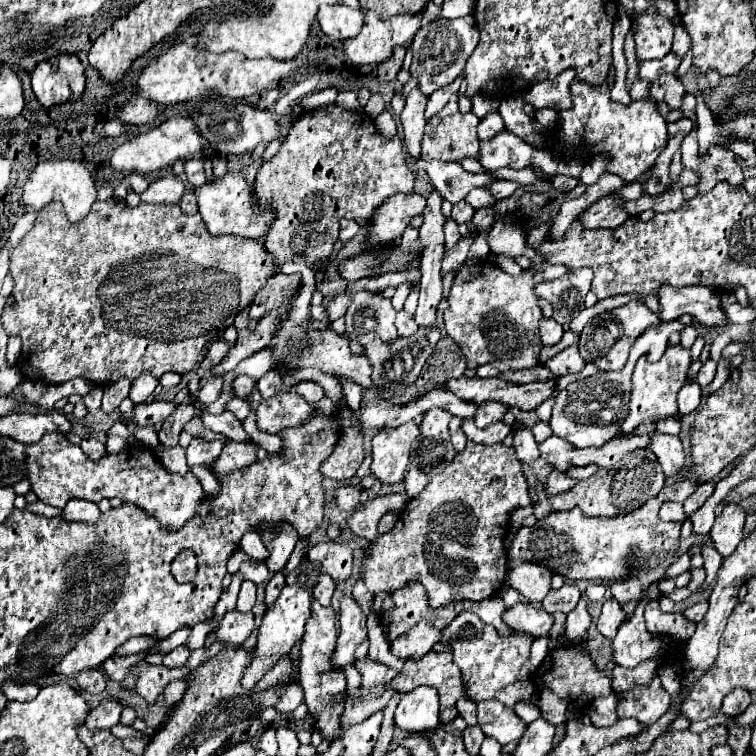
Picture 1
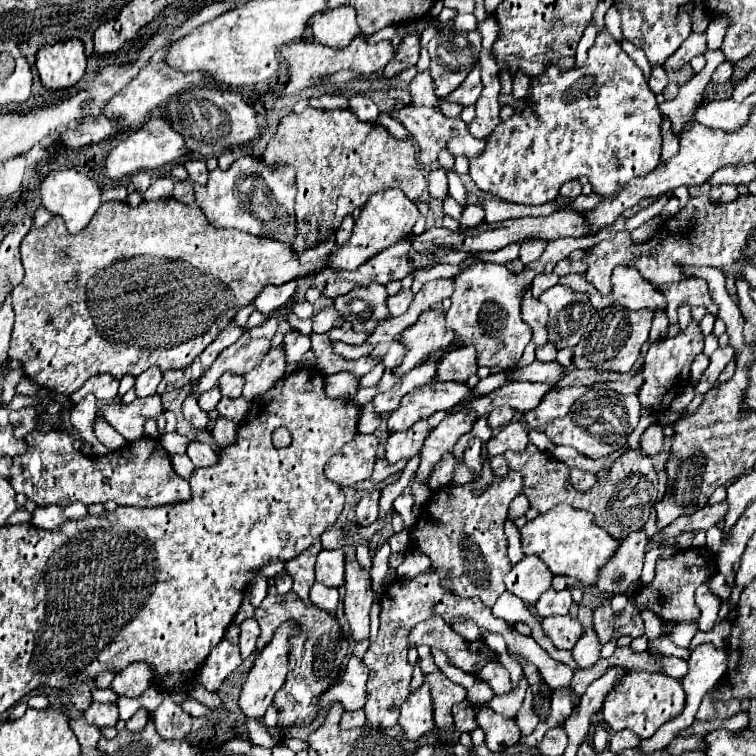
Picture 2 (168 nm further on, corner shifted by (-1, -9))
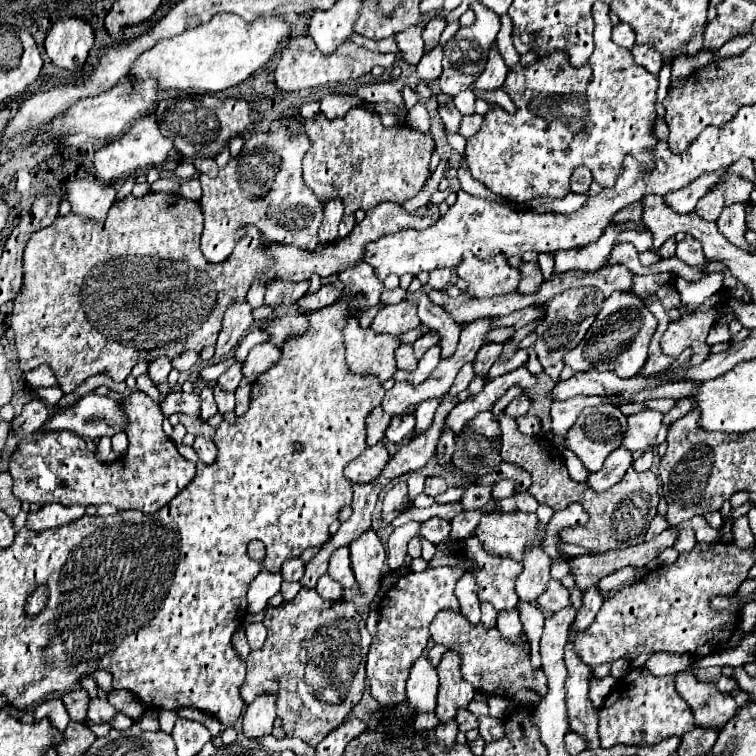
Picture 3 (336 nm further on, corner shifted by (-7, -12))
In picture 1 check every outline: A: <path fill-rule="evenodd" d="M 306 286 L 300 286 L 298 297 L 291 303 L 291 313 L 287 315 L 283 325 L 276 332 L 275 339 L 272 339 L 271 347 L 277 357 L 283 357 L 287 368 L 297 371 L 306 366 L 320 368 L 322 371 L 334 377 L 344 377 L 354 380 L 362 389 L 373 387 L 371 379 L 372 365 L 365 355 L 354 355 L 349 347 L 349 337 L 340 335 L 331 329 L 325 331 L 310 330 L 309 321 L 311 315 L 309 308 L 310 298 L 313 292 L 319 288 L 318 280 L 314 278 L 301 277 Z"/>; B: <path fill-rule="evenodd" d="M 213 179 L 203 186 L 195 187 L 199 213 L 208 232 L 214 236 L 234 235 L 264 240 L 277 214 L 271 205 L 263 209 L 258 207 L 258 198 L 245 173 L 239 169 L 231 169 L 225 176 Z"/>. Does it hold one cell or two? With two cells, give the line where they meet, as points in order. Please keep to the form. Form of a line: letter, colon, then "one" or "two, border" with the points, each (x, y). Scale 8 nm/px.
A: one
B: one

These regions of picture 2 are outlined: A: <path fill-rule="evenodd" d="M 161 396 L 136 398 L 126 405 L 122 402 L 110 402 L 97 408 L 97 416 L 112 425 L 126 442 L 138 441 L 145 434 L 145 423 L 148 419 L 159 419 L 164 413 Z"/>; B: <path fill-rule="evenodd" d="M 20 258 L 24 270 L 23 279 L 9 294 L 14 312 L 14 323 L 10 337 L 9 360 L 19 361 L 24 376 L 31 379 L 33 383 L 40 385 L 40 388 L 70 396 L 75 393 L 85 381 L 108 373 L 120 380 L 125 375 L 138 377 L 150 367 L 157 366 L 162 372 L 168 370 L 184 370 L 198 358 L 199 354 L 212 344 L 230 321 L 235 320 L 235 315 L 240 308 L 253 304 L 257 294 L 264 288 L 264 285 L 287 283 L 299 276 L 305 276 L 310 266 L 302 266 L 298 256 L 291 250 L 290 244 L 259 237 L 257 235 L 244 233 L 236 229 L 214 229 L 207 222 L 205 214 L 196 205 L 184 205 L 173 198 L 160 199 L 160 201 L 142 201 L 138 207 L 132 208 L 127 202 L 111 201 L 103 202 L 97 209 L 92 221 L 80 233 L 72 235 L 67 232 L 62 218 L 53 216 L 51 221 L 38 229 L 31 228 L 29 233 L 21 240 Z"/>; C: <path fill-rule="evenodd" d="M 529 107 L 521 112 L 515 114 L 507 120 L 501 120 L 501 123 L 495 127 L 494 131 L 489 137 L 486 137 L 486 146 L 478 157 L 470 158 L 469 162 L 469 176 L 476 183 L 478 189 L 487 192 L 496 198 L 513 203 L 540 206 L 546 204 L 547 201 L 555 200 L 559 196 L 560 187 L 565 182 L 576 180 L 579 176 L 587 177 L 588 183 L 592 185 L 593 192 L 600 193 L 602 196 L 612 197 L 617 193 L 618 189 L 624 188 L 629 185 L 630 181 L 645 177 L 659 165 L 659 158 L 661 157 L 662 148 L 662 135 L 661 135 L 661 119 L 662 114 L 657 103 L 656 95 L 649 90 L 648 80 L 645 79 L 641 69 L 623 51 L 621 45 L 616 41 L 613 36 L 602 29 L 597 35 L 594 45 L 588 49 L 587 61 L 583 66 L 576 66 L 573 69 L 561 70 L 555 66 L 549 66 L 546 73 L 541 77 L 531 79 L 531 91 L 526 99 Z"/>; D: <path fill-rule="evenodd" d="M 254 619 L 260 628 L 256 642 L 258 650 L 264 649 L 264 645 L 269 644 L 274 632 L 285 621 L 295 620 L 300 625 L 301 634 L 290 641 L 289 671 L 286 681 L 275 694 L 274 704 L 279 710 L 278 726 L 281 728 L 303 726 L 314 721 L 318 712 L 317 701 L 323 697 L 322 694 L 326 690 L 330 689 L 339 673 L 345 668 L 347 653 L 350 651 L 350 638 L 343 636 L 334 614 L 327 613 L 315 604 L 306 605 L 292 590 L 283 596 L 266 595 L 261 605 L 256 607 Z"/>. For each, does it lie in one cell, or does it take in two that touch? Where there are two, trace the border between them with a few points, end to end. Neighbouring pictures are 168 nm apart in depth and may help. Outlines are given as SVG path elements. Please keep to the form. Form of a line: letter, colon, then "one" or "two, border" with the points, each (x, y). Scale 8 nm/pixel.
A: one
B: one
C: one
D: one

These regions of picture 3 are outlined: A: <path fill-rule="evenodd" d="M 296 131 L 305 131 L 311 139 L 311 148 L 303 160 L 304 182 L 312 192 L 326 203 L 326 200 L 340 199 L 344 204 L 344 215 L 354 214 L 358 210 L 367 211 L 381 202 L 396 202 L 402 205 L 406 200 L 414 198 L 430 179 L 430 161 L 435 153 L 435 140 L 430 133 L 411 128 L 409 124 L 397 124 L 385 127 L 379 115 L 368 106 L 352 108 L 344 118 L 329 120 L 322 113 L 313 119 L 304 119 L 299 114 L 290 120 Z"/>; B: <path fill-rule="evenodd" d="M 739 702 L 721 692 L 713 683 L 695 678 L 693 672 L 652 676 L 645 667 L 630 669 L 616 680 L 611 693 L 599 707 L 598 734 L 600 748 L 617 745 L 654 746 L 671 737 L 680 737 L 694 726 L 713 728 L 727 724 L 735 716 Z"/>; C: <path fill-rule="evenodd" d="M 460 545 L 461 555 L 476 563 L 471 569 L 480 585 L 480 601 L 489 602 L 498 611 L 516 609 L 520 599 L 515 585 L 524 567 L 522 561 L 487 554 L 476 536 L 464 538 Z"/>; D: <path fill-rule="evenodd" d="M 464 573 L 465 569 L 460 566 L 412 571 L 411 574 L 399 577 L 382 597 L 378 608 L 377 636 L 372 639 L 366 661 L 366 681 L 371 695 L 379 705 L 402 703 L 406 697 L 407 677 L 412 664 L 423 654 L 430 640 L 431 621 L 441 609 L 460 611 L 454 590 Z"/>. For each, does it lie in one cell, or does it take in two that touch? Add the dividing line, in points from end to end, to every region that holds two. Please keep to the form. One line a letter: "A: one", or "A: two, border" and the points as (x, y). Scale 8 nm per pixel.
A: one
B: two, border (676, 675), (675, 690), (690, 708), (696, 724)
C: one
D: one

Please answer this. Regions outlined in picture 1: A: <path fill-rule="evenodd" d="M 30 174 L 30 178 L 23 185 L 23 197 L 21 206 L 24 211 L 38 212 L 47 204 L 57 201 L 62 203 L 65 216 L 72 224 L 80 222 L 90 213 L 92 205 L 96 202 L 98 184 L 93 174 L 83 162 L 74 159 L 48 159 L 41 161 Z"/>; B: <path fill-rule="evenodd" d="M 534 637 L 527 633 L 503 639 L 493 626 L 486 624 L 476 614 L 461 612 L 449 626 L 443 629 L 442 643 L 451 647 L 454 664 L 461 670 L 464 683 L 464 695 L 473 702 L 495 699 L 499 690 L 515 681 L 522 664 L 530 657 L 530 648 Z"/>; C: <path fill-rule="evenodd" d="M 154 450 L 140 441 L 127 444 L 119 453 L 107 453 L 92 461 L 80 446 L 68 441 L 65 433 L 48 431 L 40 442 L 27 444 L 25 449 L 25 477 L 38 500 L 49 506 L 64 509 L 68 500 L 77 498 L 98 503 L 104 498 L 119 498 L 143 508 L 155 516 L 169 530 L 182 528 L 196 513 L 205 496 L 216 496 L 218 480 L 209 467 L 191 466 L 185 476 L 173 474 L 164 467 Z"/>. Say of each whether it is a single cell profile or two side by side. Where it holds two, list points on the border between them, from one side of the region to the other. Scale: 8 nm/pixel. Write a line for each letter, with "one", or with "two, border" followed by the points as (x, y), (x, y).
A: one
B: one
C: two, border (189, 473), (199, 481), (205, 495)

